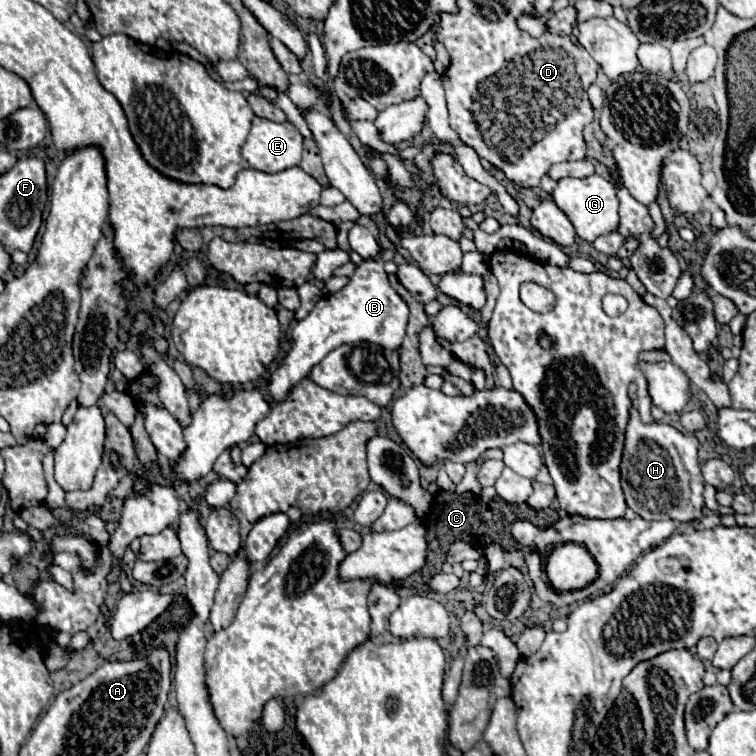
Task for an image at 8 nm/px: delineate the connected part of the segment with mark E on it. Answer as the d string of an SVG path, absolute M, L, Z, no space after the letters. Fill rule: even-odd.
M264 118L252 120L252 130L248 134L248 140L242 148L244 160L254 168L262 172L282 172L286 168L298 166L302 160L302 134L290 124L290 122L272 122Z

